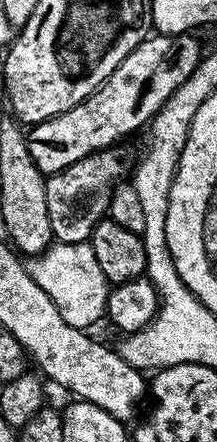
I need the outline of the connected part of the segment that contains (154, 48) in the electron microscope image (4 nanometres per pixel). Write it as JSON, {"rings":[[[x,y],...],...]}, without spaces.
{"rings":[[[152,34],[139,42],[137,49],[113,69],[113,73],[85,101],[65,113],[34,124],[26,132],[29,157],[44,176],[50,177],[69,165],[89,157],[94,151],[116,146],[126,135],[148,126],[169,97],[197,69],[201,58],[194,34]]]}

